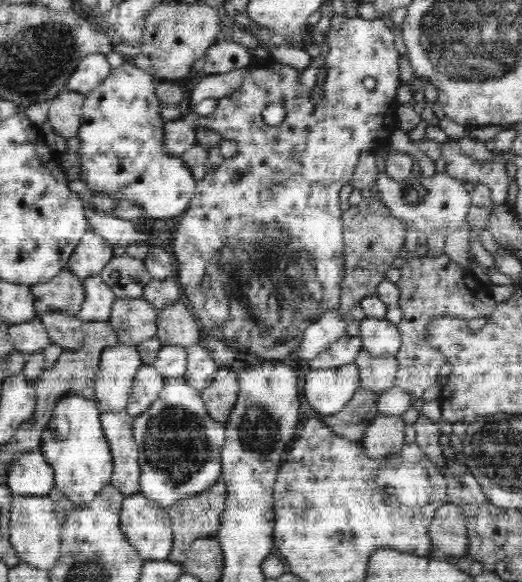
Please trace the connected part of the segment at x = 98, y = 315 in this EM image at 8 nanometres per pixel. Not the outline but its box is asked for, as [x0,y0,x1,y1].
[76,275,118,322]

